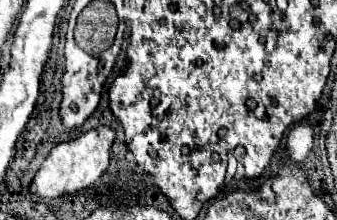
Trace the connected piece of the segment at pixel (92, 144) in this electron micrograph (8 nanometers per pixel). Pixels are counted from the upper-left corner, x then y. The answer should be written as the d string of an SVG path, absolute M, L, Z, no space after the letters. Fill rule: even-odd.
M97 127L97 129L91 129L83 135L79 135L73 141L55 145L51 149L49 157L41 163L35 179L29 185L29 191L37 197L55 199L65 193L77 193L85 187L91 187L103 175L103 171L109 167L113 139L115 139L115 131L111 127Z

